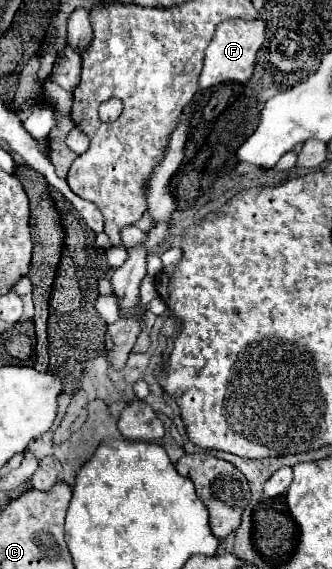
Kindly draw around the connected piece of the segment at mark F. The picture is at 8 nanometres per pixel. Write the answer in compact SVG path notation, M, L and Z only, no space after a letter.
M226 20L216 28L216 34L206 48L206 58L204 58L204 68L200 74L200 88L212 88L214 84L220 82L246 82L252 72L254 72L254 60L256 52L260 50L264 42L264 30L266 30L266 20Z

